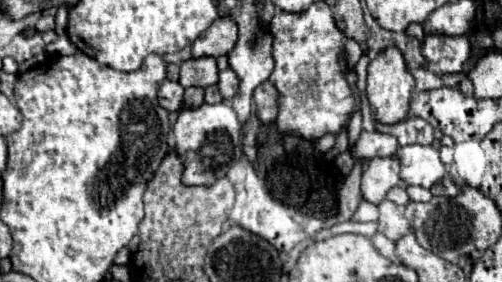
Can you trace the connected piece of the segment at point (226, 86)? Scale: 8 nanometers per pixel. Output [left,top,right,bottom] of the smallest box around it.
[218,68,238,100]

